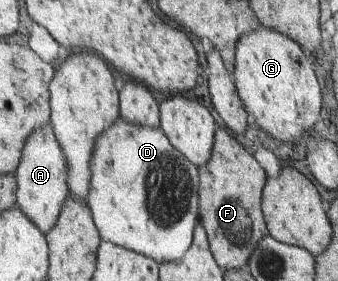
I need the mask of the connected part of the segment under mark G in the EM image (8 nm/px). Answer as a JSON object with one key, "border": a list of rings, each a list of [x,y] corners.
{"border":[[[258,26],[236,43],[234,80],[252,123],[272,137],[297,145],[311,133],[322,111],[322,89],[310,54],[289,35]]]}

